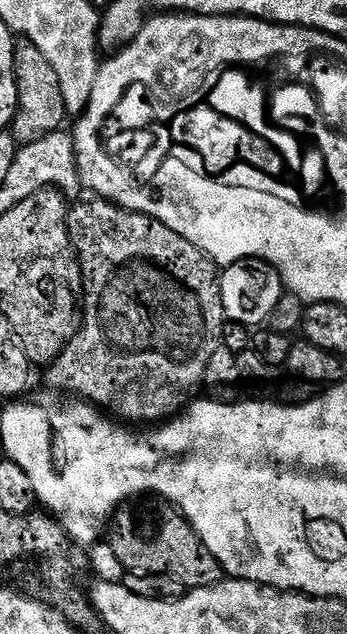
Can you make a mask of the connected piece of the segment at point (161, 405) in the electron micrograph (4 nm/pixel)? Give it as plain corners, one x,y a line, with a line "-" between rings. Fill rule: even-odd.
105,199
93,200
86,201
83,205
80,205
81,203
75,204
68,213
68,228
72,248
76,254
77,264
80,266
80,328
78,334
64,347
61,355
50,362
45,370
45,373
47,372
46,381
52,388
59,389
62,393
75,393
78,396
75,398
105,411
123,422
154,421
150,423
165,423
179,416
182,410
191,404
192,398
195,396
193,393
198,388
200,390
203,388
208,359
212,359
214,352
223,344
222,326
226,324
227,319
222,306
220,277
216,272
214,262
201,249
197,249
192,242
181,237
176,231
172,231
164,223
160,223
155,217
150,217
146,213
133,213
131,209
122,209
114,202

